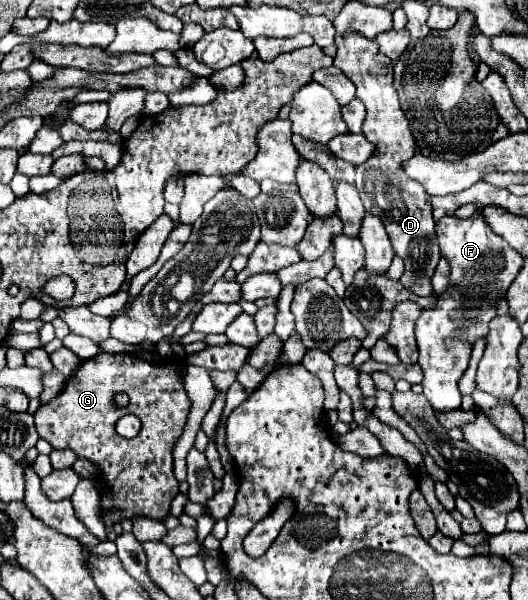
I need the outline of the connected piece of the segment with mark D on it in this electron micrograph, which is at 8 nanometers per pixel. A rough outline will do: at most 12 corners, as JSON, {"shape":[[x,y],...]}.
{"shape":[[337,35],[333,65],[367,107],[375,153],[355,185],[405,261],[433,293],[439,261],[427,193],[401,165],[415,139],[375,39]]}

